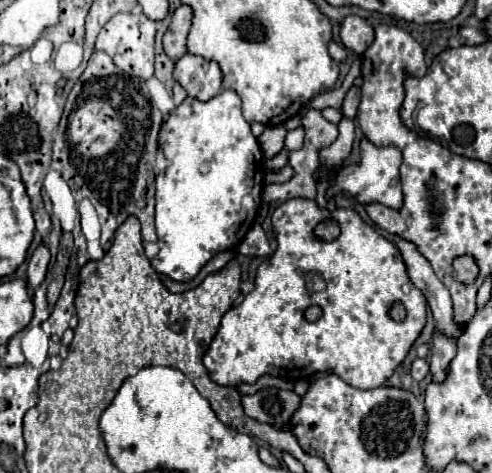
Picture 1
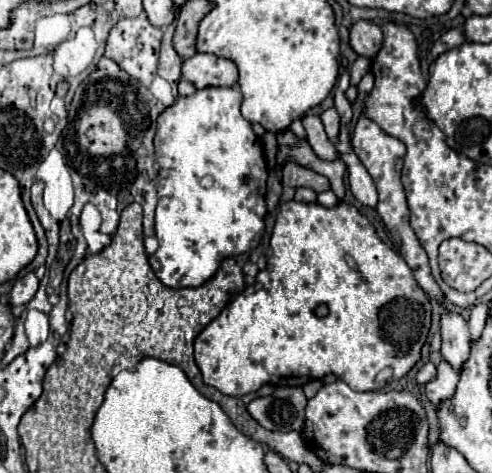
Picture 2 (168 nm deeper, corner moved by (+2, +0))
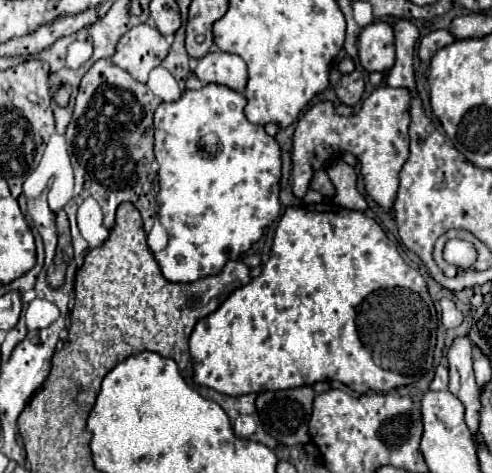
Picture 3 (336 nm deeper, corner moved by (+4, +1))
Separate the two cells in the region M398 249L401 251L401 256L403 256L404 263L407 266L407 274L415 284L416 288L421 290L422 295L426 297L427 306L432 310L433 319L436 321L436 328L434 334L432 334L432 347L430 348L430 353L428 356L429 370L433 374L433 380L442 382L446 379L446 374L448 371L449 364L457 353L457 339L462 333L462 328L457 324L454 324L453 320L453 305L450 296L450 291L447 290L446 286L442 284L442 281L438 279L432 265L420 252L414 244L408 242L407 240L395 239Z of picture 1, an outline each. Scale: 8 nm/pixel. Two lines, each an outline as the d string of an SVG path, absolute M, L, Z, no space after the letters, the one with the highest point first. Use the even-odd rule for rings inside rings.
M396 238L395 241L407 266L410 280L426 297L427 306L432 310L436 327L444 334L458 339L462 333L462 328L454 324L450 291L438 279L430 262L418 252L414 244L399 238Z
M436 327L432 334L432 347L428 356L429 370L433 380L442 382L446 379L449 364L457 353L457 339L444 334Z

